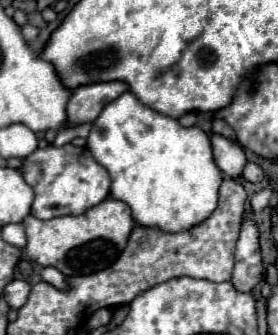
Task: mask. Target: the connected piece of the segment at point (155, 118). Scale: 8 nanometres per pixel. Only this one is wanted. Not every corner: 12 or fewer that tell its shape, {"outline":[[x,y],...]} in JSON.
{"outline":[[130,91],[88,149],[138,225],[178,233],[218,205],[208,135]]}

